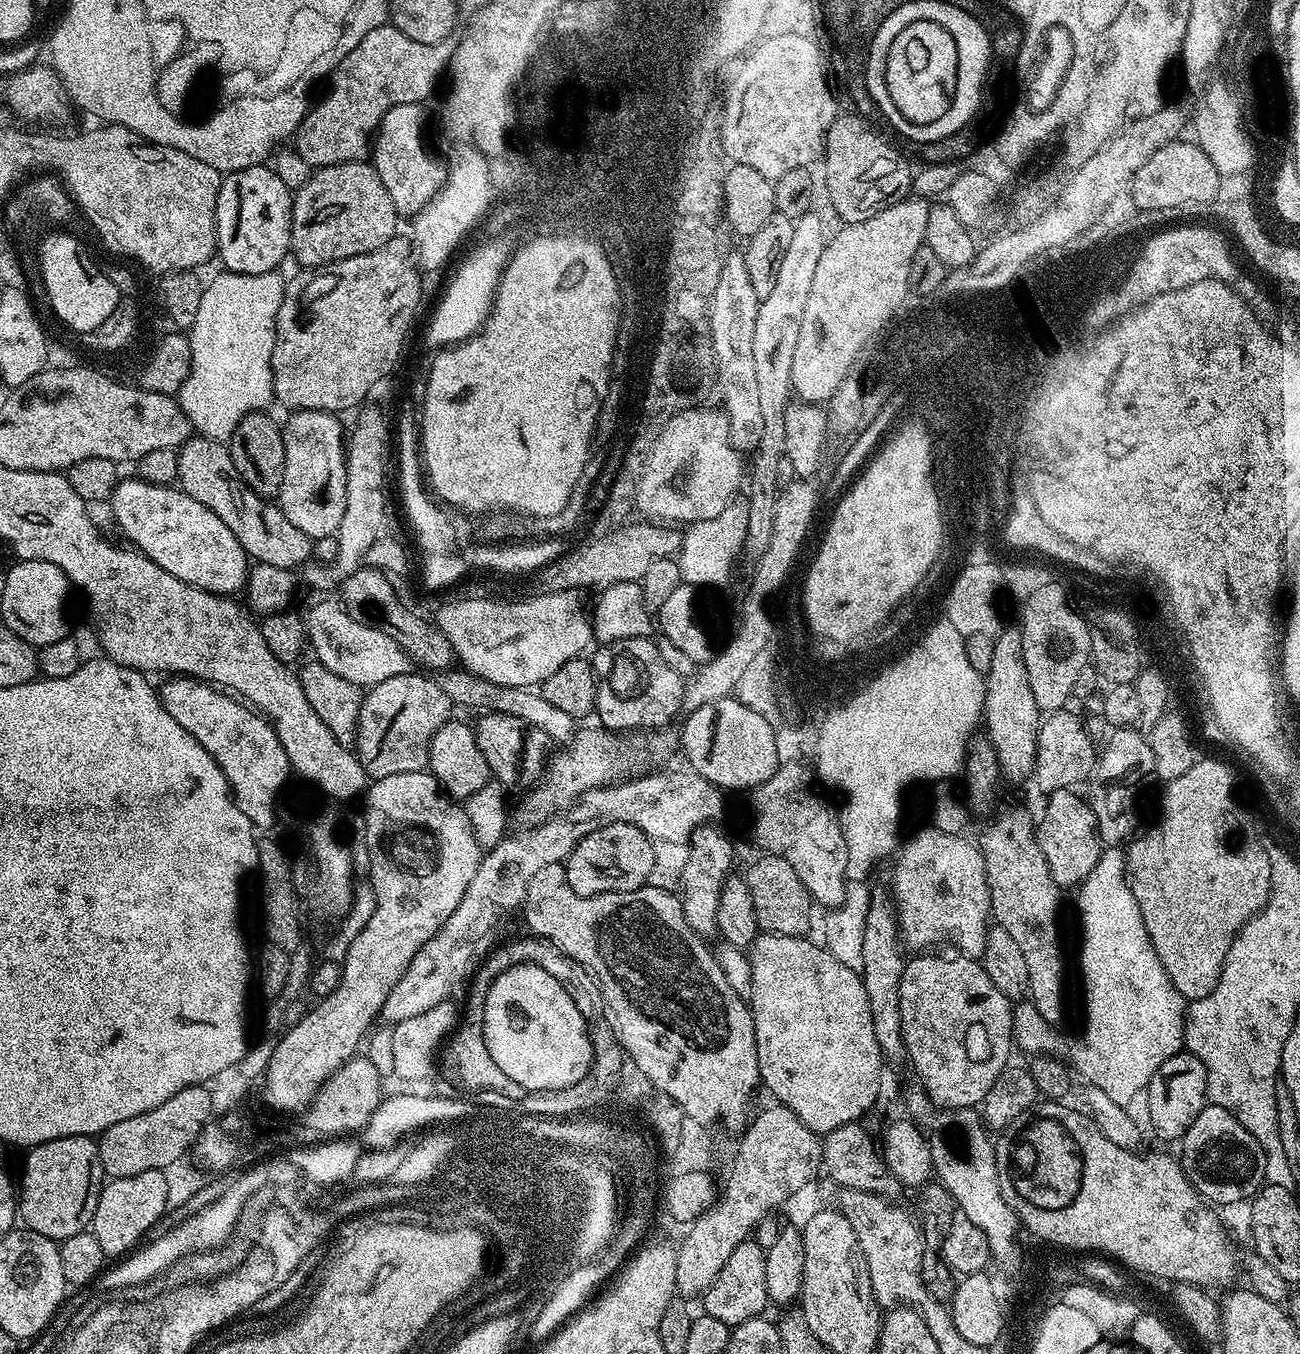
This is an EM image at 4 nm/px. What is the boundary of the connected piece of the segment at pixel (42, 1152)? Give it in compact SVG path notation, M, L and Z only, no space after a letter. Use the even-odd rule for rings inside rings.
M91 1136L54 1138L27 1149L25 1156L20 1176L18 1172L18 1216L23 1227L57 1242L85 1231L106 1183L99 1143Z

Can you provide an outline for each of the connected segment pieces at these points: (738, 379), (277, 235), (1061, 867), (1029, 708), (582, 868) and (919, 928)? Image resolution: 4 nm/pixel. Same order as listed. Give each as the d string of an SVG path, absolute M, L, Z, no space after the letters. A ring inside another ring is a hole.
M738 248L731 249L710 303L710 341L717 371L718 392L720 390L725 400L722 406L728 418L731 446L741 454L753 453L760 447L765 426L759 407L752 347L758 305L759 300L750 283L750 274L747 273L744 253Z
M257 166L227 173L221 179L220 193L216 196L216 250L218 260L230 272L238 274L266 274L277 271L289 255L292 246L292 197L293 193L272 172L271 167Z
M1063 788L1051 793L1044 808L1044 817L1038 820L1036 837L1046 854L1046 866L1060 889L1075 889L1094 870L1102 851L1102 841L1096 831L1096 819L1092 807L1079 791Z
M1003 629L994 638L993 660L990 662L990 670L985 673L984 682L984 711L982 724L986 729L986 735L994 746L994 754L998 754L998 766L1001 777L1007 780L1024 780L1036 771L1036 743L1038 742L1038 730L1042 713L1040 707L1034 702L1034 690L1030 690L1030 678L1027 677L1025 660L1022 658L1022 640L1019 629Z
M616 824L596 829L578 842L566 859L569 884L577 894L597 896L603 892L633 892L648 884L651 866L654 863L653 841L646 834L642 834L638 826L632 826L632 832L624 832L624 824ZM632 832L636 832L636 836L632 836ZM606 840L610 840L610 844ZM610 846L616 848L616 852L606 850Z
M927 826L899 849L890 895L896 906L900 938L912 950L953 944L962 956L983 957L990 927L990 890L979 847L964 834L946 834ZM900 856L900 857L899 857Z

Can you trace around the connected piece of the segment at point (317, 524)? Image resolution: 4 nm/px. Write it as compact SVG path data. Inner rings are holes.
M322 410L293 411L288 425L283 425L284 453L286 466L280 487L278 503L286 518L302 530L302 534L311 536L313 541L320 542L323 536L335 537L342 522L343 511L346 510L347 492L347 462L346 457L346 428L340 425L339 415L323 412Z

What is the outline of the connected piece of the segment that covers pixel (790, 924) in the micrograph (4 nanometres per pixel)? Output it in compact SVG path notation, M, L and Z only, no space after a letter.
M760 854L757 857L757 860L749 866L748 872L746 871L746 879L760 932L772 932L776 936L807 937L808 927L812 924L814 901L808 895L806 886L802 886L802 878L794 874L794 866L790 866L786 858L767 854Z

